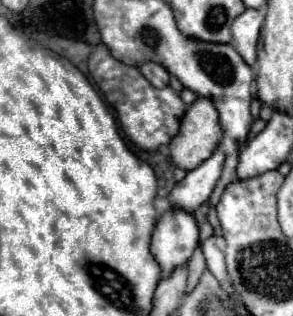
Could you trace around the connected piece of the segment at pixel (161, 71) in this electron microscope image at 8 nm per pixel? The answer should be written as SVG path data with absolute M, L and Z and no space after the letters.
M144 61L144 63L138 65L138 69L140 69L140 73L142 73L152 85L156 85L156 87L168 85L168 71L166 71L162 65L152 63L152 61Z

